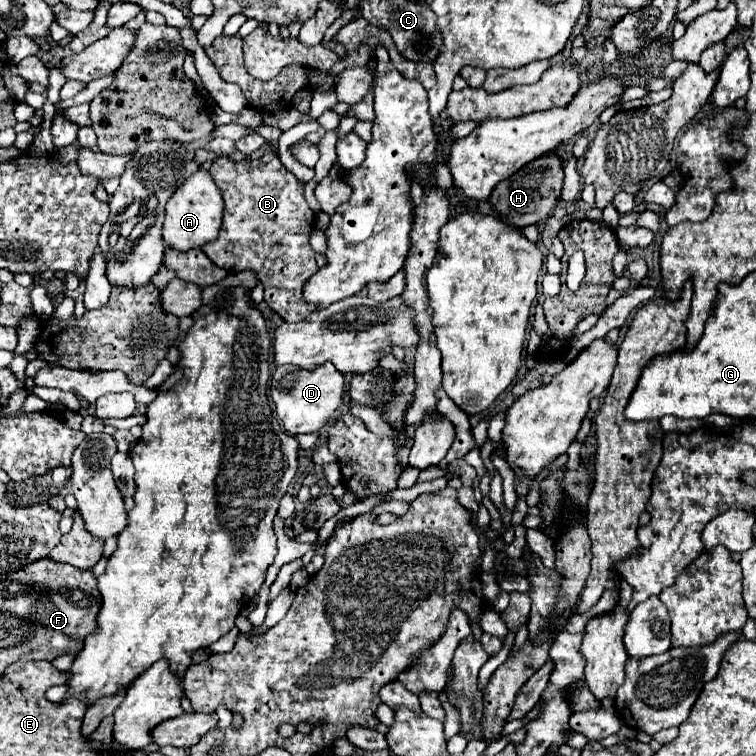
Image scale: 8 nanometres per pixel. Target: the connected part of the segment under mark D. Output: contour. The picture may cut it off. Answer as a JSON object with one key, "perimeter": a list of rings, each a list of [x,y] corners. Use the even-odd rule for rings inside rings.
{"perimeter":[[[328,363],[316,367],[314,371],[304,371],[294,365],[282,365],[276,367],[276,371],[270,377],[270,397],[276,405],[280,421],[284,423],[284,429],[290,435],[316,433],[330,423],[330,419],[336,415],[338,407],[342,405],[344,385],[346,385],[344,375]]]}

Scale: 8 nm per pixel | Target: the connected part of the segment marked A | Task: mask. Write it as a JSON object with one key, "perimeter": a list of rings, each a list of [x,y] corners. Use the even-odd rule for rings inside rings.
{"perimeter":[[[204,169],[194,173],[184,181],[184,185],[170,197],[166,203],[166,217],[162,225],[162,241],[166,247],[176,251],[188,251],[206,245],[208,241],[214,241],[218,237],[218,231],[222,227],[222,193],[216,187],[212,175]]]}

